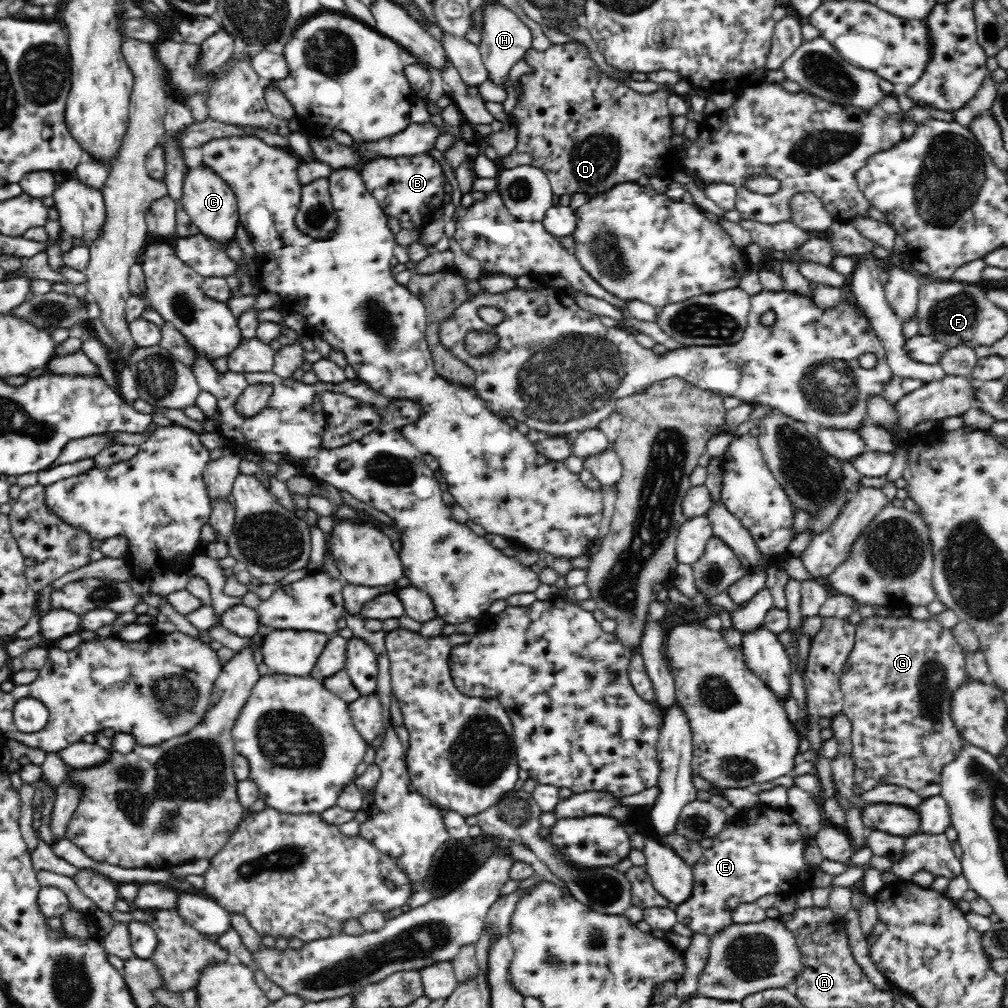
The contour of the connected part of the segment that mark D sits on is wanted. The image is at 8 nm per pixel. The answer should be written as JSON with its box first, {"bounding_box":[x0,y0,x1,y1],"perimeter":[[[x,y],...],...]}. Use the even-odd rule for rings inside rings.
{"bounding_box":[498,42,681,197],"perimeter":[[[567,42],[564,44],[552,43],[545,51],[538,51],[531,47],[530,50],[524,53],[523,58],[526,60],[526,64],[532,68],[532,72],[523,74],[520,77],[522,91],[520,92],[520,96],[518,96],[516,106],[510,113],[514,115],[514,119],[518,123],[517,146],[508,156],[504,156],[498,160],[500,167],[506,170],[525,165],[534,166],[542,170],[549,179],[553,194],[558,195],[558,197],[564,194],[571,196],[576,193],[582,193],[586,196],[597,195],[624,182],[637,182],[641,176],[665,178],[670,174],[671,165],[681,158],[681,149],[671,144],[674,131],[672,131],[671,127],[672,116],[670,115],[670,111],[668,111],[668,103],[666,103],[668,102],[671,91],[668,89],[658,90],[650,94],[638,93],[626,84],[608,77],[599,69],[598,65],[594,63],[594,60],[590,56],[588,48],[578,42]]]}

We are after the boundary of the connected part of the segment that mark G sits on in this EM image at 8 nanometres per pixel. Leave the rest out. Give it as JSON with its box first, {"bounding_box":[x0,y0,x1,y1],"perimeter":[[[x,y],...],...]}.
{"bounding_box":[841,613,969,799],"perimeter":[[[906,613],[901,618],[890,615],[864,618],[856,625],[855,646],[841,677],[843,713],[852,723],[855,766],[878,785],[898,785],[913,790],[923,799],[941,794],[941,770],[964,746],[950,711],[952,694],[969,679],[965,652],[952,630],[944,628],[937,617],[915,620]]]}

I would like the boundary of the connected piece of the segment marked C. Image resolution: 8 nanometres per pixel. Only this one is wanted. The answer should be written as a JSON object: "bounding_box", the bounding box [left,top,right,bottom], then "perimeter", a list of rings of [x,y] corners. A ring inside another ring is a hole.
{"bounding_box":[182,164,240,248],"perimeter":[[[204,164],[195,169],[189,168],[189,174],[183,185],[182,203],[191,222],[199,228],[199,232],[204,236],[215,240],[218,244],[223,244],[226,248],[235,239],[236,228],[240,222],[234,190]]]}

